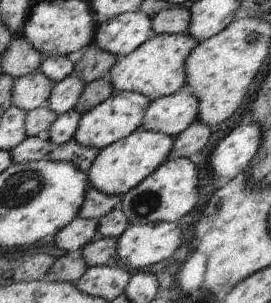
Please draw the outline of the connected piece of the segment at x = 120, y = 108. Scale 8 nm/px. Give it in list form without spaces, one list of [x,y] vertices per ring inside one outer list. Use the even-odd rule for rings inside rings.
[[[138,92],[113,93],[106,101],[94,106],[94,109],[91,109],[88,113],[81,114],[73,138],[80,145],[98,148],[99,150],[112,145],[115,141],[128,137],[128,135],[139,129],[150,102],[150,99]]]

